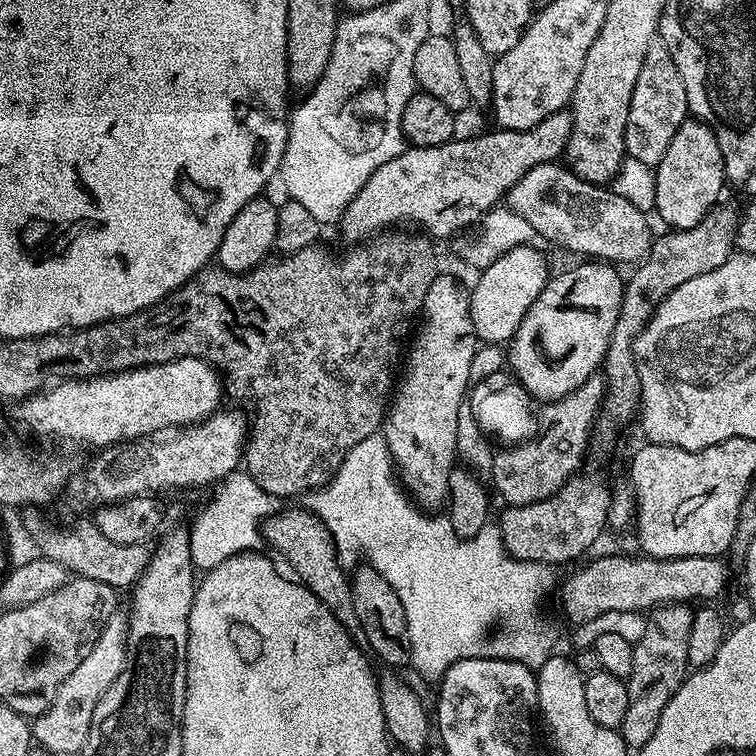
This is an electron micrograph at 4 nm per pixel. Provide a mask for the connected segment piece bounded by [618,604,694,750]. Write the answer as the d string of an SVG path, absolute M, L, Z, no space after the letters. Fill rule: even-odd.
M662 604L659 608L653 608L645 633L639 641L633 643L634 666L630 666L626 681L626 718L622 718L618 729L629 749L635 750L650 742L654 729L658 727L658 718L662 718L662 710L666 710L666 702L674 698L689 675L688 643L693 613L688 604Z

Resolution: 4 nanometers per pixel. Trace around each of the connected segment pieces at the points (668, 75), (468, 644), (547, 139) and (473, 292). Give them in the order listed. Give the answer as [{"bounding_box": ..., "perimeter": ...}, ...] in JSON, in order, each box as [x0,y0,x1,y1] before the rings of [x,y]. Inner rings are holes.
[{"bounding_box":[624,38,689,166],"perimeter":[[[663,38],[650,42],[646,50],[646,58],[642,58],[642,70],[638,70],[638,82],[634,82],[634,94],[630,98],[630,114],[626,118],[626,134],[624,135],[624,151],[638,162],[651,166],[662,162],[662,154],[666,154],[666,146],[670,146],[670,138],[678,134],[678,126],[689,119],[688,88],[684,85],[684,76],[668,49]]]},{"bounding_box":[306,435,553,682],"perimeter":[[[383,435],[362,438],[362,442],[355,444],[331,480],[323,488],[307,493],[306,507],[326,526],[336,544],[336,554],[341,564],[355,565],[355,560],[364,555],[368,559],[365,561],[378,570],[378,574],[382,574],[382,578],[394,586],[398,598],[402,598],[410,648],[416,648],[415,664],[420,664],[420,669],[415,672],[419,679],[439,682],[445,670],[454,666],[454,662],[475,656],[516,660],[533,670],[539,670],[548,661],[553,651],[552,640],[540,625],[540,599],[552,588],[553,569],[546,564],[516,560],[509,556],[499,527],[489,526],[476,536],[463,537],[454,534],[447,515],[422,510],[402,487]],[[496,623],[500,623],[500,629],[484,640],[484,635]]]},{"bounding_box":[338,111,572,246],"perimeter":[[[571,111],[555,112],[550,118],[542,118],[538,126],[530,130],[491,130],[485,136],[476,136],[473,140],[459,140],[453,138],[438,146],[425,148],[405,147],[390,162],[382,162],[370,178],[354,194],[354,198],[340,215],[338,229],[345,245],[355,246],[367,242],[373,236],[385,231],[395,229],[397,226],[411,226],[429,237],[452,236],[463,228],[479,225],[487,212],[491,212],[507,197],[509,190],[530,170],[542,164],[559,161],[564,155],[564,148],[568,145],[570,130],[572,129]]]},{"bounding_box":[468,242,550,346],"perimeter":[[[525,242],[504,252],[497,260],[493,260],[489,268],[483,269],[476,280],[476,285],[471,285],[468,301],[470,302],[470,318],[474,322],[474,330],[477,337],[485,345],[504,346],[511,341],[512,335],[518,330],[522,318],[526,318],[526,310],[534,306],[534,298],[542,294],[550,279],[548,272],[548,260],[536,248],[531,248],[531,243]]]}]

